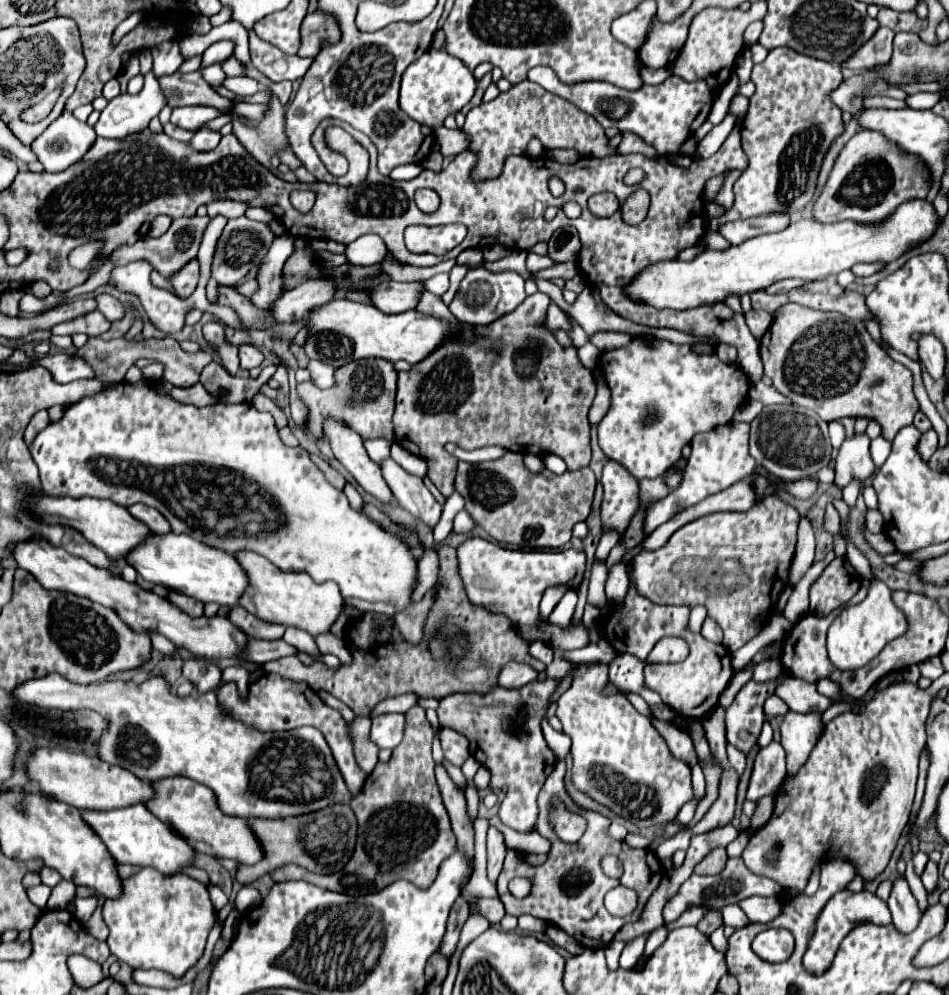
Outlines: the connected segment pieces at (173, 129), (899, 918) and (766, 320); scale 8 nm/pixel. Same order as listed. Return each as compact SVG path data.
M172 122L164 124L164 132L166 132L170 138L182 140L182 142L190 142L192 136L194 136L194 132L188 132L188 130L184 130L184 128L178 128L178 126L174 126Z
M896 878L892 882L888 908L892 912L892 922L900 932L912 932L922 918L922 912L918 908L916 898L910 892L906 878Z
M756 312L756 316L754 314L748 314L746 320L750 320L750 326L748 328L752 330L752 334L756 338L760 338L760 336L764 336L764 332L768 330L768 326L772 322L772 314L768 314L768 312Z

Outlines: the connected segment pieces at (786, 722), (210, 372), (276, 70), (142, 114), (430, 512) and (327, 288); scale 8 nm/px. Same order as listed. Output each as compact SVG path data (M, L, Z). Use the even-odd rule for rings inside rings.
M788 712L780 724L780 734L786 750L787 776L794 776L822 736L822 712Z
M210 362L200 372L202 384L216 396L222 398L222 402L238 404L238 402L250 402L252 396L258 392L260 384L252 378L236 378L230 376L222 366ZM214 378L214 380L212 380Z
M254 32L250 34L250 60L256 70L260 70L268 80L298 80L306 74L312 58L296 58L280 52L276 46L260 40Z
M151 70L144 76L140 94L120 94L108 102L100 120L94 124L94 132L104 138L126 138L128 134L144 130L164 106L164 94L160 94L158 80Z
M386 458L380 462L382 476L392 490L394 498L402 508L412 512L414 516L422 518L426 524L436 526L442 514L442 506L436 502L436 498L430 494L430 490L424 486L422 478L406 472L402 466L398 466L392 458Z
M310 278L296 286L294 290L284 292L280 300L274 302L270 316L282 322L296 322L304 318L310 310L330 302L336 292L336 282L330 278Z

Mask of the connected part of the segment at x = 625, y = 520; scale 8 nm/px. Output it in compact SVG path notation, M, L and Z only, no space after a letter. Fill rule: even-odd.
M608 460L602 472L604 500L602 500L602 524L604 530L616 528L620 534L628 528L632 516L638 512L638 482L620 466Z

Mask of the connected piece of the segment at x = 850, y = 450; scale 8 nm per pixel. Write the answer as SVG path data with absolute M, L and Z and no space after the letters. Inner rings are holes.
M852 434L844 440L836 456L836 486L844 488L854 478L864 482L874 472L868 446L870 438L866 434Z

